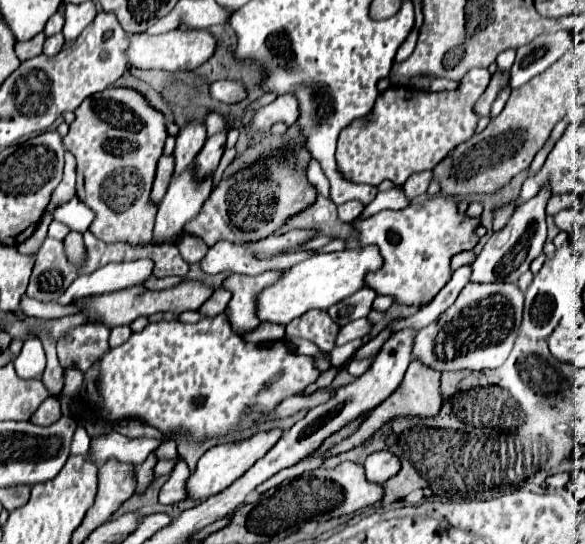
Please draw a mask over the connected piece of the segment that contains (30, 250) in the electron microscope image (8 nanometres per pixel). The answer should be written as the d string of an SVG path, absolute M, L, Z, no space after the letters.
M49 204L47 206L46 213L42 217L33 235L29 239L17 246L17 249L20 253L33 256L38 252L47 236L48 227L51 221L53 221L53 211L57 207L58 205L53 204Z

